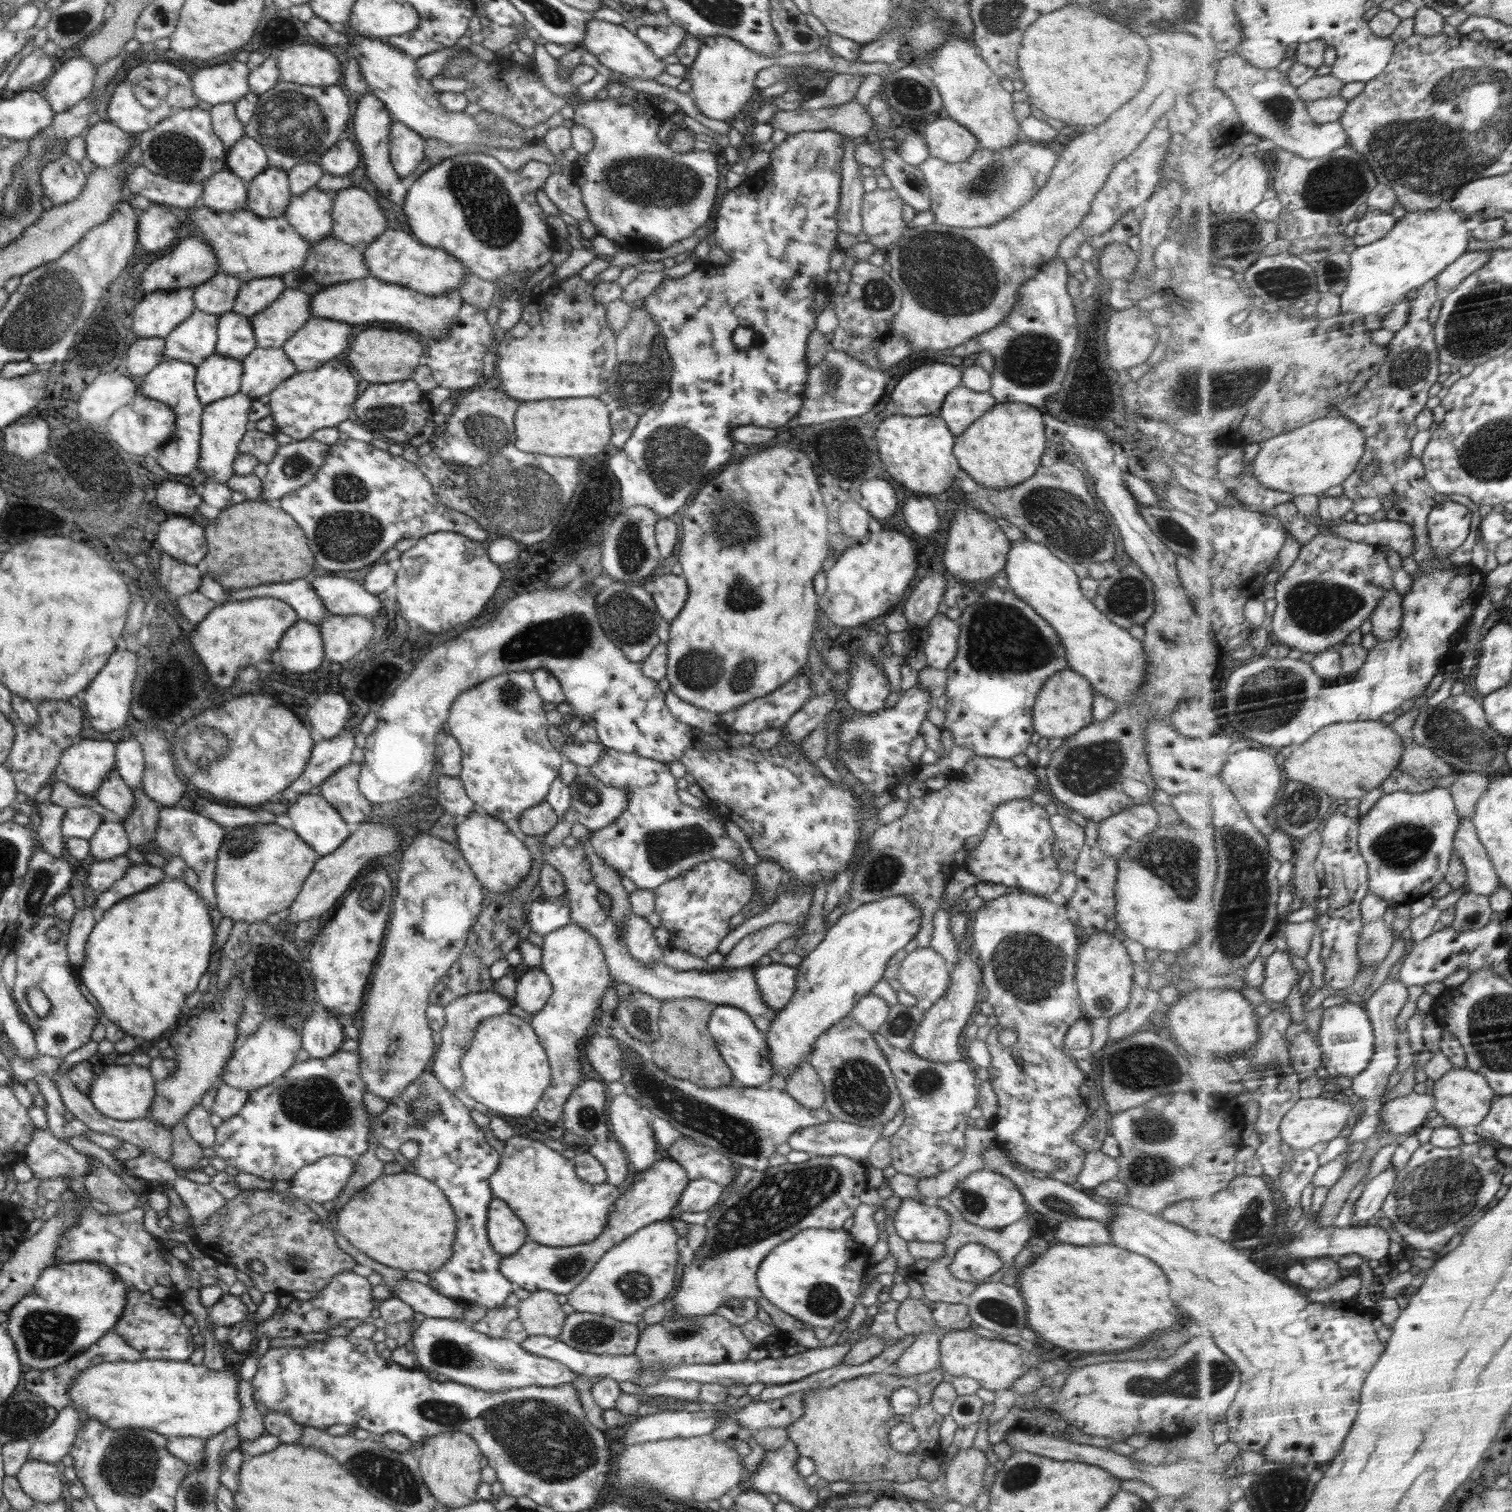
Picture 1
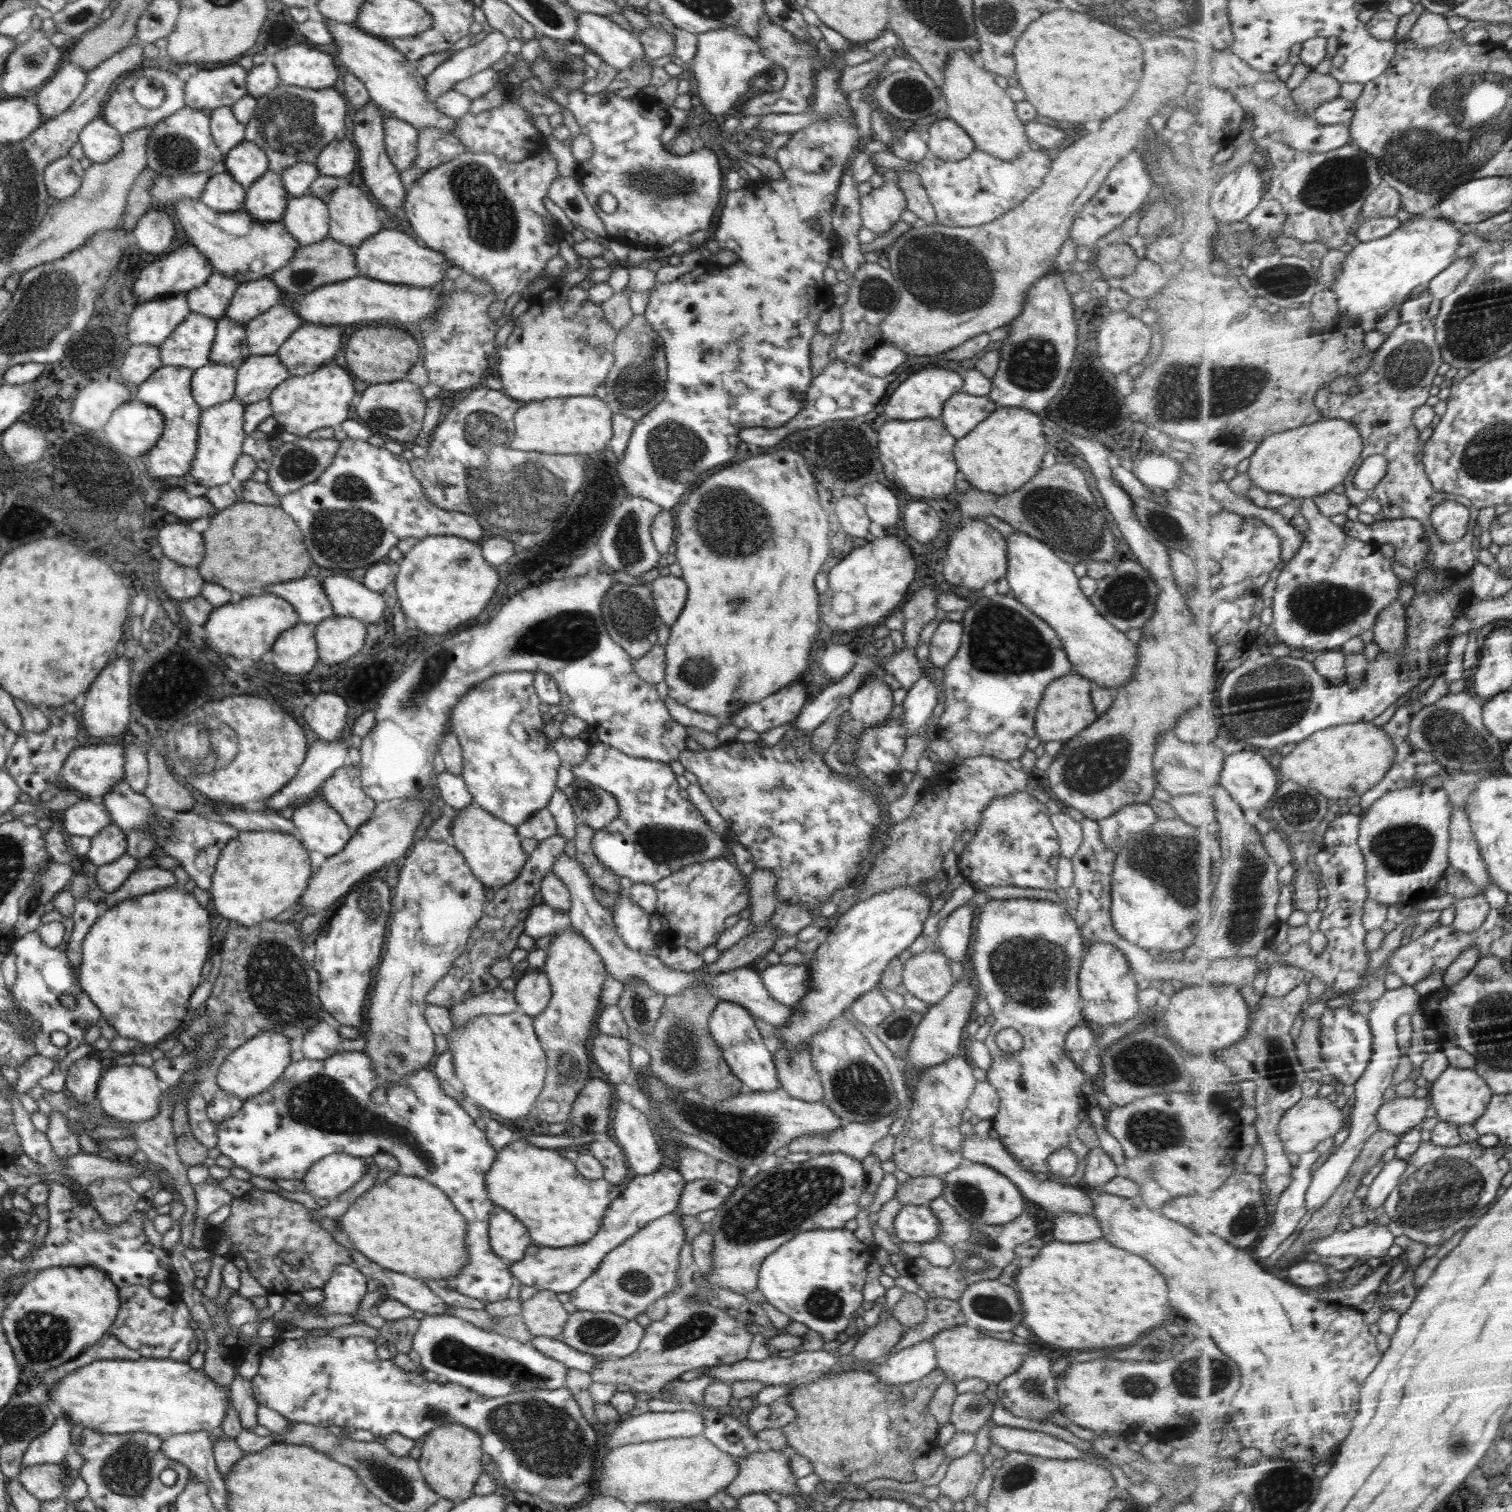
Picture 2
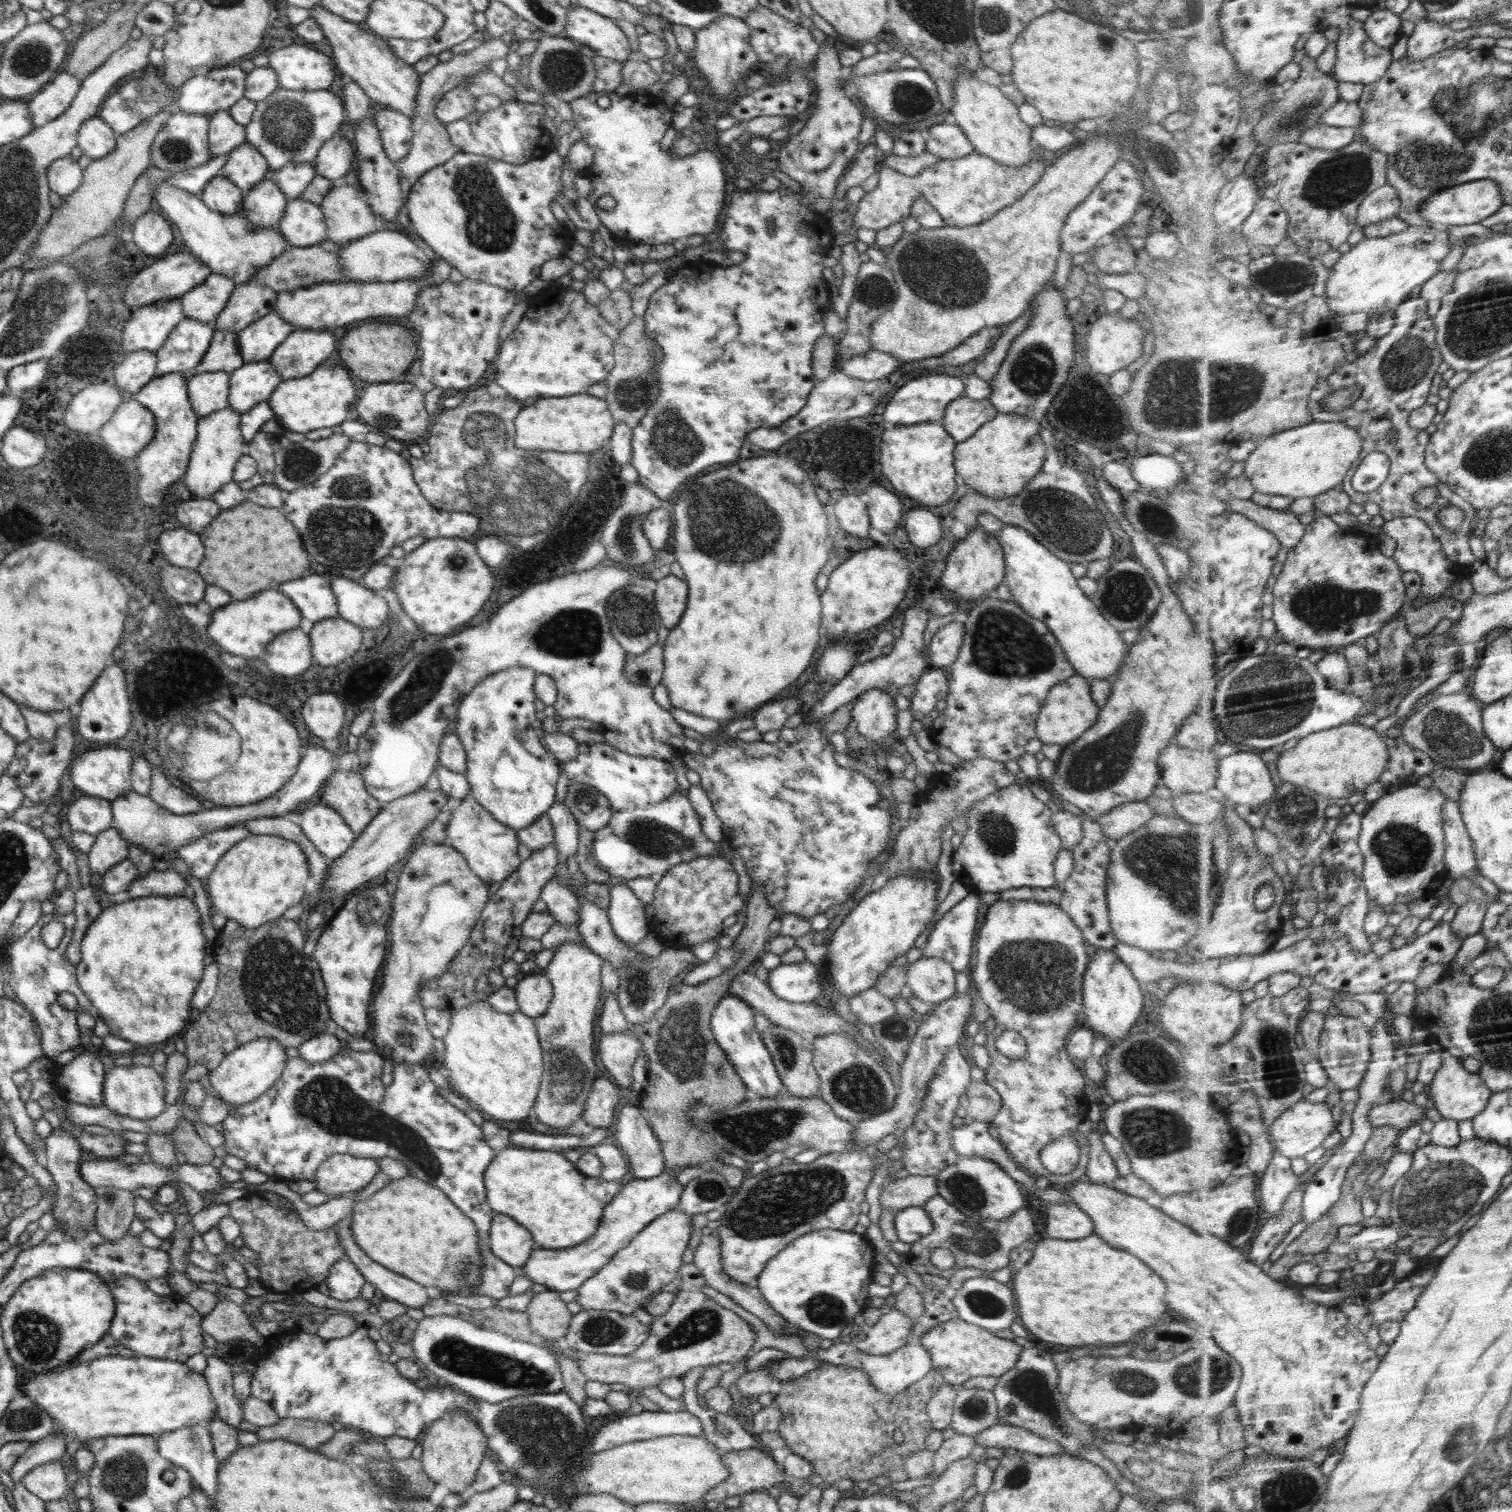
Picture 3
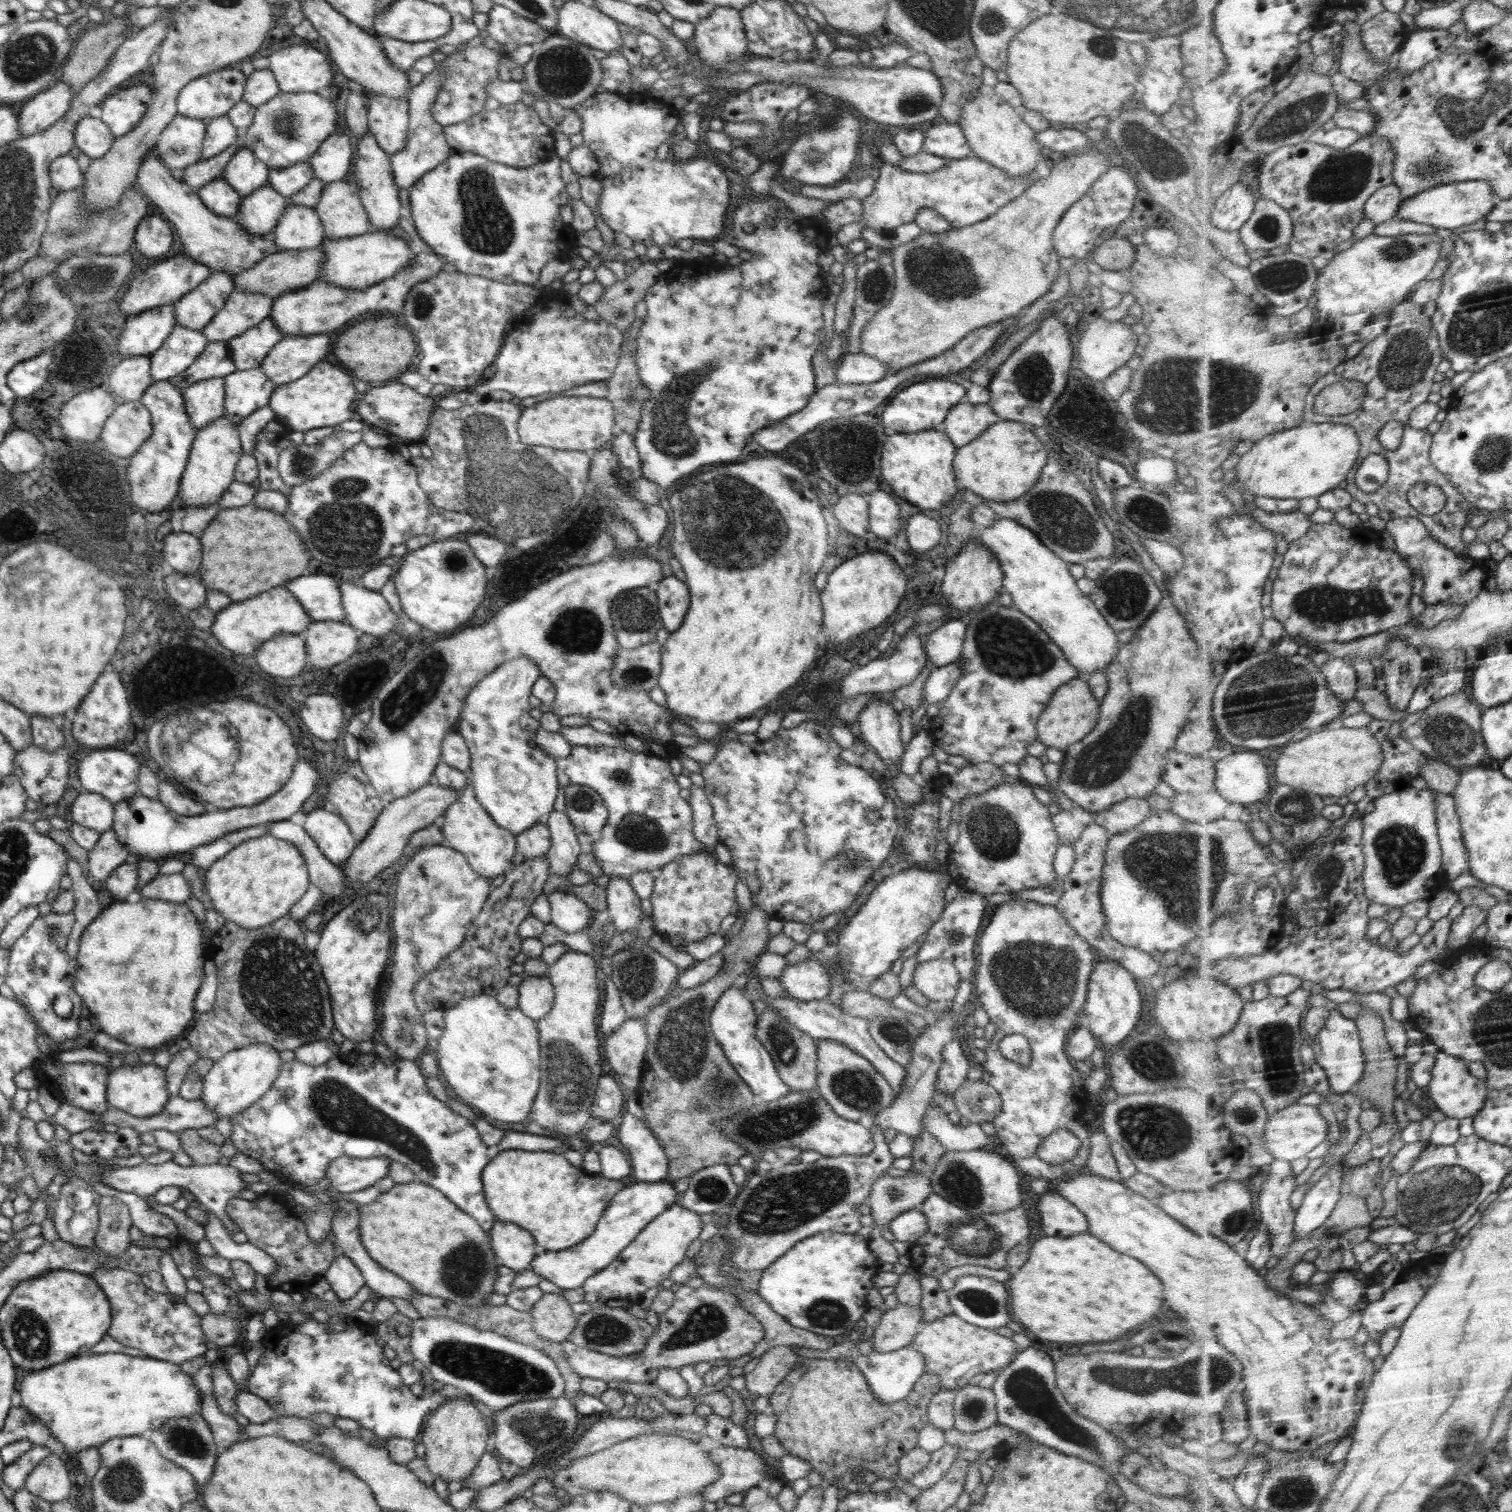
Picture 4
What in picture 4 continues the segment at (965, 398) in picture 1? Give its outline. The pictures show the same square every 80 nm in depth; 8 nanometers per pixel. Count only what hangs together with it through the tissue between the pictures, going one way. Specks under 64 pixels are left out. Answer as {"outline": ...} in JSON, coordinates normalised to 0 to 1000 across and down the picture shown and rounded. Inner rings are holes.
{"outline":[[[636,265],[627,271],[623,284],[633,296],[635,296],[661,278],[661,276],[653,267],[642,267]]]}

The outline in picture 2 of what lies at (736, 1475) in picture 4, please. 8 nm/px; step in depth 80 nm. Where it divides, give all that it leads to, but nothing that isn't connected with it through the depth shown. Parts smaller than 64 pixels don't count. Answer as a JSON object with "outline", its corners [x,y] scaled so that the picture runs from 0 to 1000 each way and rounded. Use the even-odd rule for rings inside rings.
{"outline":[[[505,958],[495,963],[487,965],[487,977],[478,987],[484,991],[489,991],[497,987],[515,987],[518,989],[524,989],[529,993],[534,991],[528,987],[527,978],[523,974],[522,964],[516,960]]]}

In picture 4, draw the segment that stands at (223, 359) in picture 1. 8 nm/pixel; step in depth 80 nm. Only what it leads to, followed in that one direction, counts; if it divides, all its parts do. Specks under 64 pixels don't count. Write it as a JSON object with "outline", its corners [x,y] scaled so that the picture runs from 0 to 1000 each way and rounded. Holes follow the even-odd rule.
{"outline":[[[148,249],[138,250],[124,255],[120,259],[126,282],[132,284],[148,274]]]}

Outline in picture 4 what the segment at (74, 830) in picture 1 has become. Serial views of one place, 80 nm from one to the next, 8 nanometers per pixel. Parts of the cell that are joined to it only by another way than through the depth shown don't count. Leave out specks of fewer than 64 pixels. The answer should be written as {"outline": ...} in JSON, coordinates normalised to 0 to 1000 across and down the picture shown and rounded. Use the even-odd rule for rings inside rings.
{"outline":[[[57,524],[53,525],[48,532],[46,543],[67,552],[74,548],[75,533],[69,526]]]}

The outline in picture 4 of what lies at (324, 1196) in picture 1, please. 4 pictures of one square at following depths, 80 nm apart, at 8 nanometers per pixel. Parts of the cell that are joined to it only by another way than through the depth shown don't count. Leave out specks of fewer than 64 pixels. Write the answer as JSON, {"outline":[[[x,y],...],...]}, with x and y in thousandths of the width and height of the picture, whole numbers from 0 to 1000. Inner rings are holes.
{"outline":[[[226,765],[217,770],[215,778],[218,780],[218,786],[224,787],[225,789],[235,788],[246,784],[252,779],[256,778],[257,770],[259,768],[261,767],[253,765],[246,766]]]}

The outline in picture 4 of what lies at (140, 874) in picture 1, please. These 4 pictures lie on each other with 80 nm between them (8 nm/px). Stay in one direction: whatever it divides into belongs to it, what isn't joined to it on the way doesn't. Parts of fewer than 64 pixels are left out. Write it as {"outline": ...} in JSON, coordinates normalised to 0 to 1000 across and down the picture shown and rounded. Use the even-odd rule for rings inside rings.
{"outline":[[[105,577],[97,586],[93,587],[94,593],[115,598],[124,598],[127,593],[127,588],[120,579],[120,577]]]}

